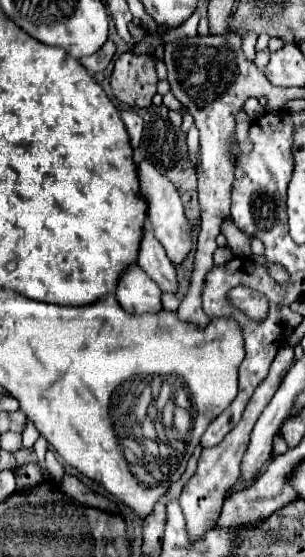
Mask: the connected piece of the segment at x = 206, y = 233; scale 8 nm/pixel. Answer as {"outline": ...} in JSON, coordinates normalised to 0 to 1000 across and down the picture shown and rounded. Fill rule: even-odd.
{"outline":[[[748,54],[721,65],[636,65],[590,68],[538,83],[538,115],[551,122],[551,147],[570,172],[616,190],[636,219],[656,233],[656,262],[662,262],[662,309],[649,312],[649,352],[656,352],[656,420],[649,420],[649,449],[636,470],[636,492],[623,506],[616,531],[597,539],[584,553],[584,571],[597,578],[636,582],[643,589],[669,589],[689,571],[662,560],[656,517],[669,513],[669,496],[702,478],[695,460],[708,442],[708,424],[721,420],[721,402],[741,384],[754,384],[754,338],[767,327],[767,291],[754,280],[754,255],[774,233],[774,201],[800,190],[807,176],[859,165],[859,129],[820,111],[793,93],[793,68]]]}

